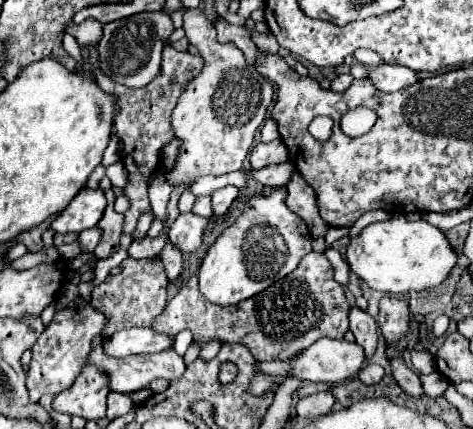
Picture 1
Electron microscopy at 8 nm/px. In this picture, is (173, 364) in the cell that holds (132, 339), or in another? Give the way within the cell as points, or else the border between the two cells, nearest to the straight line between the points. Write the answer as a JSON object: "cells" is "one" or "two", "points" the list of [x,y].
{"cells":"two","points":[[102,346],[103,351],[109,357],[112,358],[123,358],[138,354],[153,354],[159,353],[159,351],[166,351],[173,348]]}

